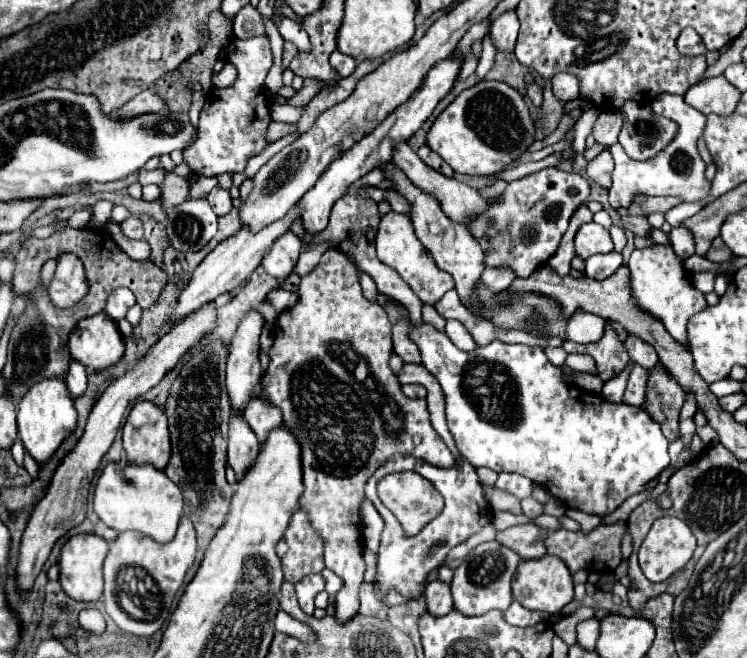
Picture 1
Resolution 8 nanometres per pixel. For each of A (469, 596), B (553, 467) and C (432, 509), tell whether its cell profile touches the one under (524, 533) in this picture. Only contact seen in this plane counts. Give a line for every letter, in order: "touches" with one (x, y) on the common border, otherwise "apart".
A: touches (509, 548)
B: apart
C: apart

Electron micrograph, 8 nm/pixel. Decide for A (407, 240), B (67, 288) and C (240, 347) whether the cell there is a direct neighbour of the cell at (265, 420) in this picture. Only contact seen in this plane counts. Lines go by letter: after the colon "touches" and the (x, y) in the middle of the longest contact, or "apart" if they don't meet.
A: apart
B: apart
C: touches (247, 406)

